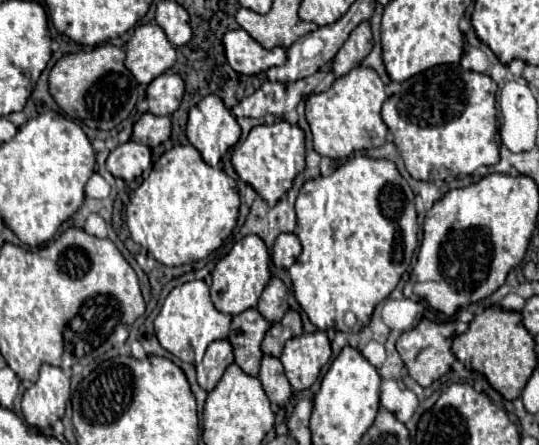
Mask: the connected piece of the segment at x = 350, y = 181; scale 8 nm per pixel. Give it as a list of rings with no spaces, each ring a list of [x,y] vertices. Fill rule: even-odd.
[[[355,155],[341,163],[333,173],[305,181],[295,201],[295,213],[295,235],[303,245],[303,253],[289,267],[289,275],[293,281],[293,293],[297,303],[309,315],[311,323],[321,331],[325,331],[327,327],[335,327],[337,331],[359,331],[369,323],[375,305],[387,299],[397,287],[401,275],[411,263],[413,251],[419,245],[419,225],[413,189],[401,177],[393,161]],[[349,311],[357,317],[353,329],[343,323]]]

